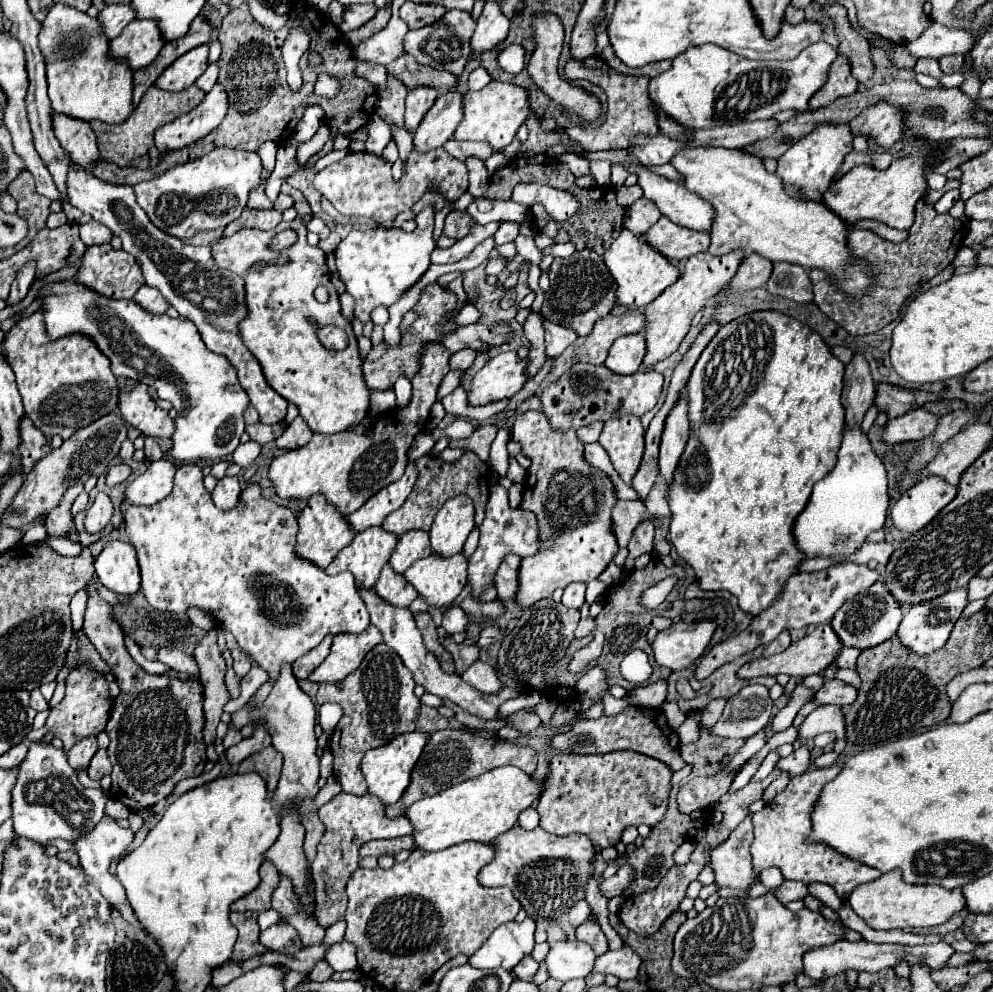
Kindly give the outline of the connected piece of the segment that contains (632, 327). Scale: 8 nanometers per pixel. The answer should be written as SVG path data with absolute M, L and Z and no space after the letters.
M627 310L623 316L605 316L595 322L591 334L585 338L585 342L575 352L575 362L589 362L589 364L603 364L605 356L611 348L611 344L619 336L645 332L645 316L641 310Z

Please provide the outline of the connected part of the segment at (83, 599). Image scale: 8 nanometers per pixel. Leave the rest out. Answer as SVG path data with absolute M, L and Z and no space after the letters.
M79 590L73 600L71 600L71 620L73 620L73 630L81 630L83 626L83 614L85 614L85 604L87 604L87 592Z

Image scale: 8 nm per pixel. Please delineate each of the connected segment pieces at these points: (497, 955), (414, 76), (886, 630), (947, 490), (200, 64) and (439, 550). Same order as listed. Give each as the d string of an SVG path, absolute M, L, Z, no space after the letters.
M525 918L519 922L507 922L493 930L493 934L483 942L483 946L469 958L469 964L479 970L505 968L513 970L525 956L533 952L535 922Z
M407 54L395 58L385 68L387 68L387 74L393 74L401 82L405 82L405 86L409 90L417 88L417 86L435 86L441 94L445 94L449 90L449 86L453 86L453 82L457 82L457 76L443 72L443 70L433 70L423 64L417 64L417 60Z
M879 578L873 586L869 586L865 592L857 594L853 600L845 602L837 610L837 614L831 620L831 628L835 630L835 634L839 636L843 646L853 646L853 648L859 648L859 650L867 650L867 648L873 648L873 646L893 638L897 634L897 628L899 628L901 620L903 620L901 606L889 594L883 580Z
M923 478L891 506L891 522L901 532L913 534L927 526L955 496L957 488L949 486L943 478Z
M207 44L189 50L189 54L183 54L181 58L177 58L177 62L173 62L173 66L169 66L161 74L161 78L157 78L155 84L167 92L181 92L189 88L205 72L207 54L209 54Z
M465 494L451 498L437 512L433 526L429 530L433 554L449 558L463 550L469 532L475 528L473 522L473 502Z

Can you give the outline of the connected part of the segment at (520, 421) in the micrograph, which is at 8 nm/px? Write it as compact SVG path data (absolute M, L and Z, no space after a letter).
M527 410L515 420L513 438L521 442L523 454L533 462L519 506L535 512L545 532L545 550L531 558L521 558L519 566L519 588L513 602L529 608L533 602L549 598L555 588L565 588L571 582L589 582L607 568L619 550L611 532L611 510L617 498L607 474L583 458L583 444L573 430L553 430L545 414Z

